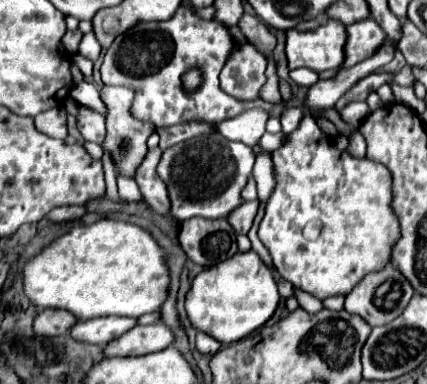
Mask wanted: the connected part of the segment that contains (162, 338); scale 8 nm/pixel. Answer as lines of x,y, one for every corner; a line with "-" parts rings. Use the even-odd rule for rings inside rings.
162,320
150,326
134,326
120,338
108,342
104,346
104,356
142,356
150,352
164,350
174,340
172,332
166,328

